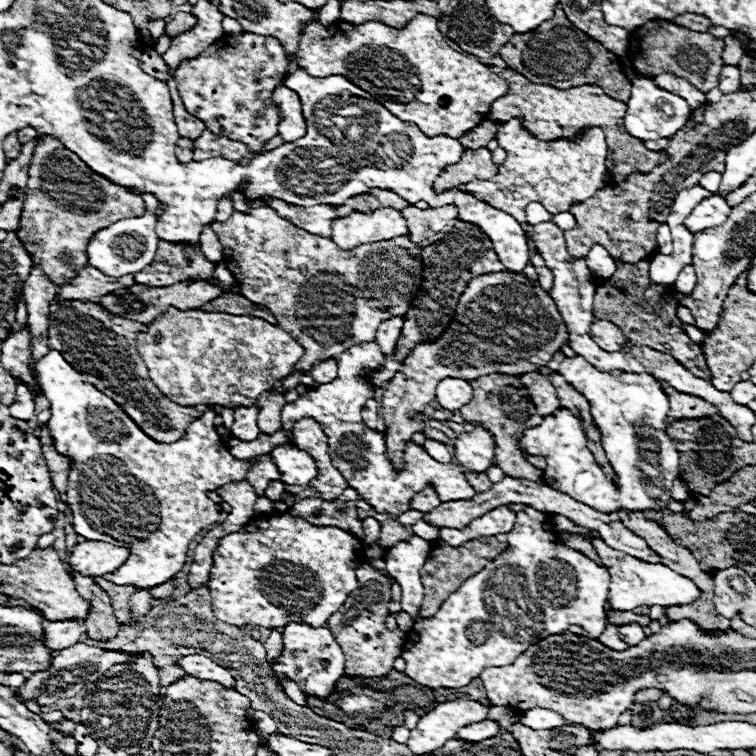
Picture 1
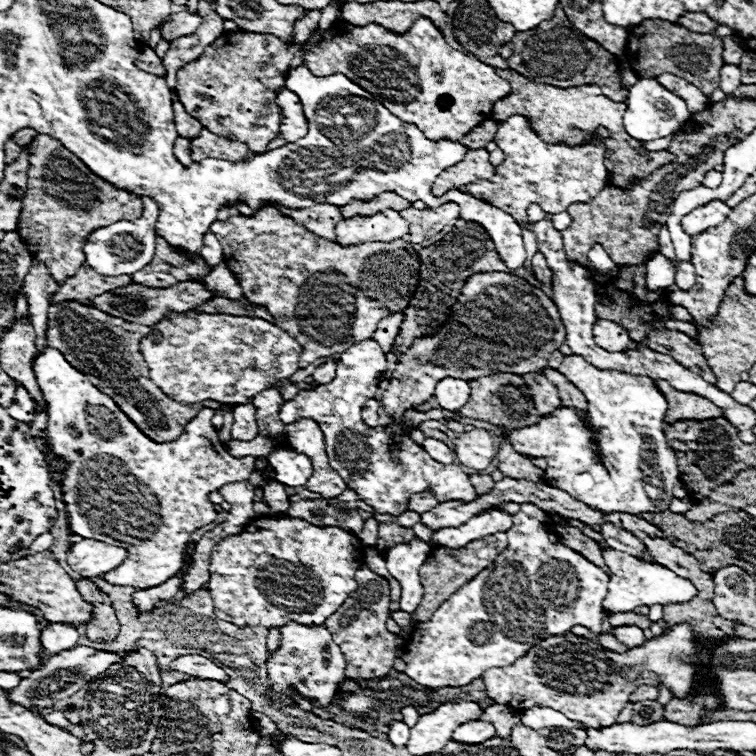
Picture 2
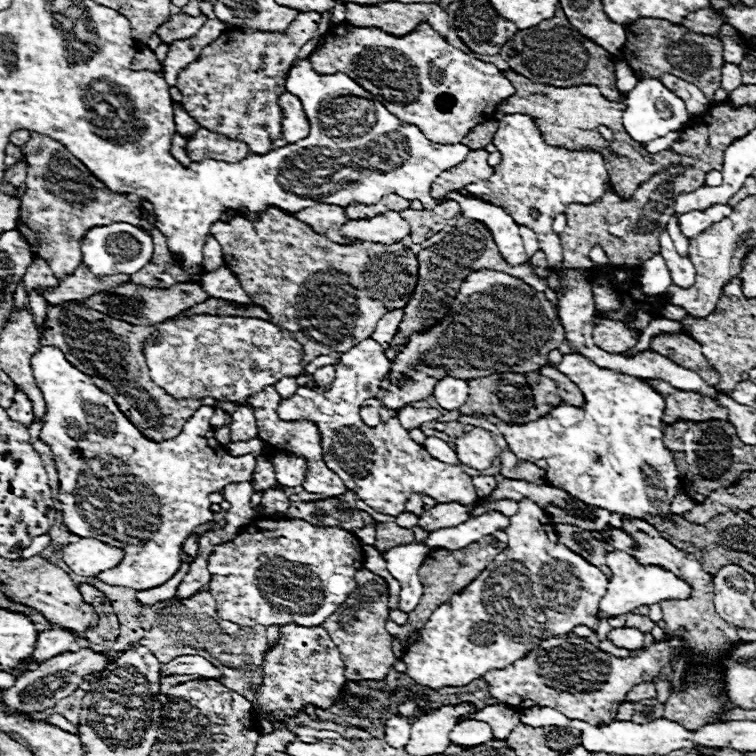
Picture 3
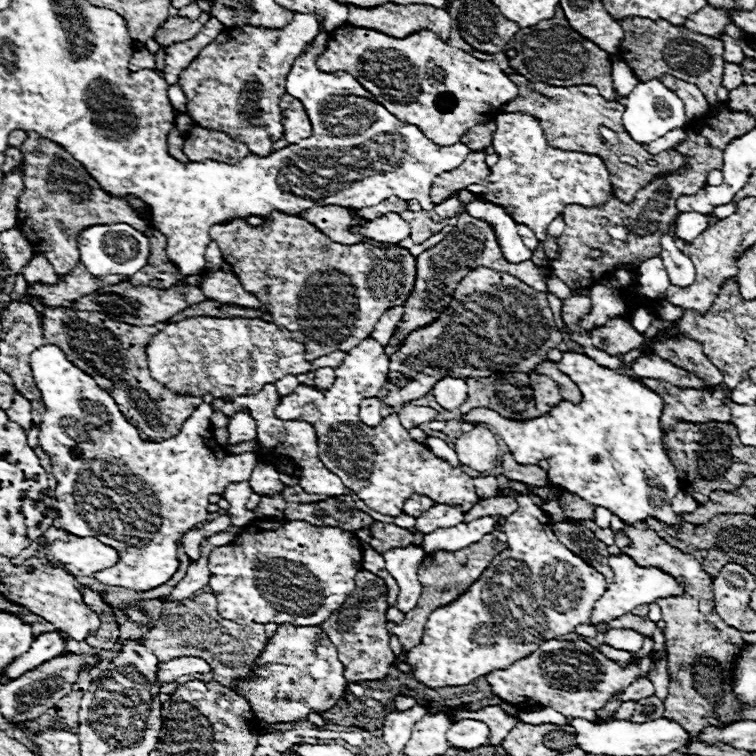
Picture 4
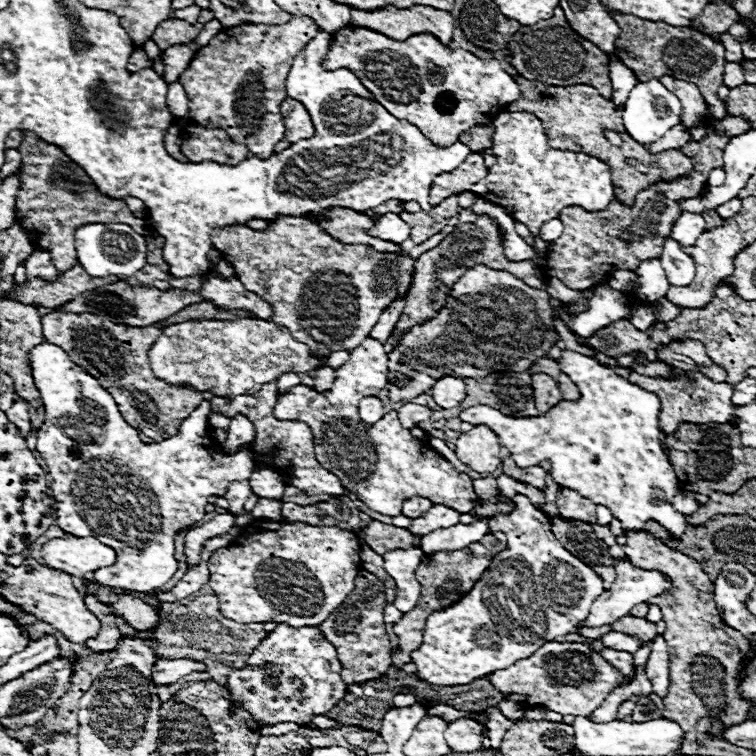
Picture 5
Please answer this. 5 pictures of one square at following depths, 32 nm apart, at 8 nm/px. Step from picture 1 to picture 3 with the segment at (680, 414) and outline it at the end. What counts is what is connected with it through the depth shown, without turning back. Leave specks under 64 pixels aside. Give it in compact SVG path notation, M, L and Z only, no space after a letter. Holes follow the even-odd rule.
M652 380L650 382L660 394L664 394L666 400L666 412L662 422L672 424L678 420L692 420L692 422L706 422L706 420L728 420L726 408L718 406L712 398L696 394L696 392L684 392L676 390L664 380Z

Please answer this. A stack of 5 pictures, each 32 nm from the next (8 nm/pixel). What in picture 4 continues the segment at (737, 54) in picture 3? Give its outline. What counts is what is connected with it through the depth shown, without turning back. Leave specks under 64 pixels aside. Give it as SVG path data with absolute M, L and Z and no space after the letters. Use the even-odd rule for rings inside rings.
M722 34L720 40L724 42L724 60L726 60L726 62L736 62L736 64L740 64L740 62L744 60L744 52L742 52L740 44L738 44L734 38L726 36L726 34Z

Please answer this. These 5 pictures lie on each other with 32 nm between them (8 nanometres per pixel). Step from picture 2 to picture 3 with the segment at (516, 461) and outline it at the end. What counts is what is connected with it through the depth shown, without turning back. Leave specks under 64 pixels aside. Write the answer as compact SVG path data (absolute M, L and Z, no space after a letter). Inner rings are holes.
M506 448L498 454L500 460L500 472L506 478L512 480L526 480L526 482L534 482L534 484L544 484L546 482L546 470L534 466L532 462L524 462L520 458L516 458L516 454Z

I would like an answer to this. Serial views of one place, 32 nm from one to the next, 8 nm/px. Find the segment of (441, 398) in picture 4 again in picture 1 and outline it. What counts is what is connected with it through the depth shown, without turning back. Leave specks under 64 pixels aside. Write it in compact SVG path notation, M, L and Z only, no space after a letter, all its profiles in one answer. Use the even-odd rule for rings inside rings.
M444 378L436 386L436 400L444 410L460 410L472 400L472 386L468 380Z

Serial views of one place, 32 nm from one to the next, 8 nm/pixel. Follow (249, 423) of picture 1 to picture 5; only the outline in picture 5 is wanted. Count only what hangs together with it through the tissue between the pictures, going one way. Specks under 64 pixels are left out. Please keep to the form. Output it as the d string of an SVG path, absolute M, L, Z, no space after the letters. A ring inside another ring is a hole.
M236 414L236 416L230 420L228 438L226 438L226 442L222 444L224 454L236 452L236 448L240 448L242 444L252 442L254 436L256 436L256 430L254 430L252 420L248 420L248 416L244 416L244 414Z

